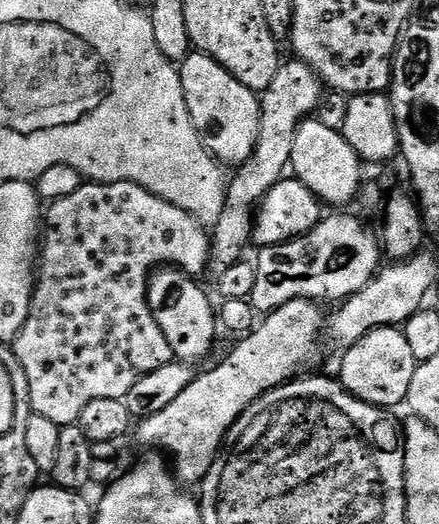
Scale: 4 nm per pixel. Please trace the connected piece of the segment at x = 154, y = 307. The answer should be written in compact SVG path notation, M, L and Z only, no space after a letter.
M163 266L151 274L147 287L147 300L153 318L161 326L161 334L171 347L171 355L176 361L194 365L195 360L203 360L215 344L217 329L217 308L207 297L207 292L198 284L194 275L187 275L179 267Z

